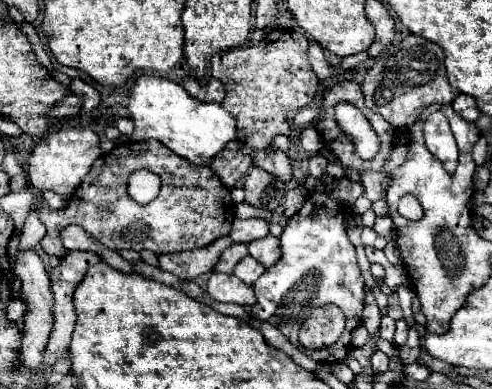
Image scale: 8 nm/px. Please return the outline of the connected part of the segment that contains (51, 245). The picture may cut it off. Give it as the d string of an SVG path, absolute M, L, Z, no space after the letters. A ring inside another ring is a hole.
M156 140L124 142L118 144L112 152L100 156L92 164L88 178L84 178L84 182L76 188L76 194L68 198L66 208L52 210L40 200L42 198L38 198L34 206L42 224L46 226L46 236L40 240L40 246L46 254L58 258L64 258L66 254L60 232L70 224L82 226L110 250L140 252L146 248L160 256L204 248L216 238L226 236L234 220L234 202L230 198L230 190L220 182L220 178L208 166L190 166L188 160L176 156L172 150ZM140 168L158 174L162 180L156 200L144 206L136 204L126 192L128 176Z

